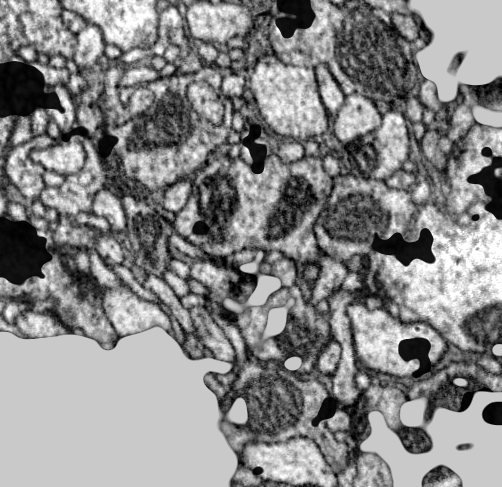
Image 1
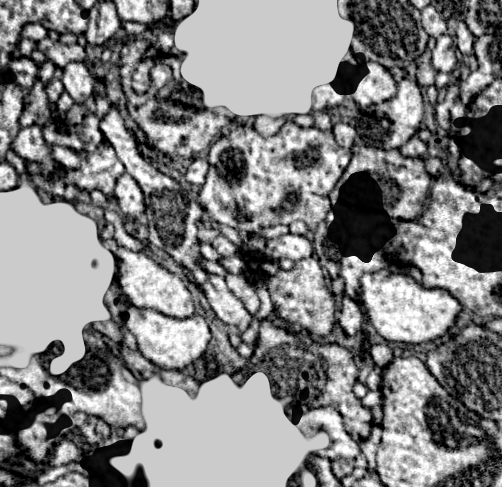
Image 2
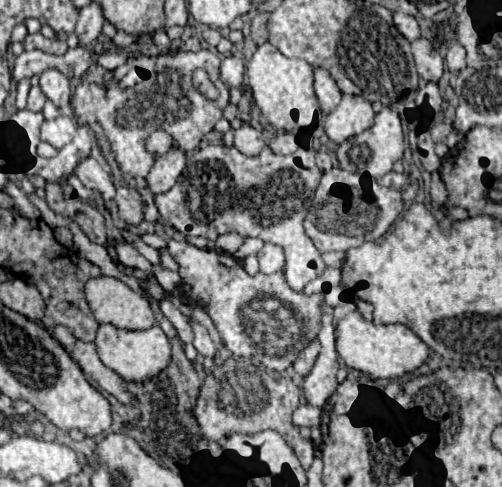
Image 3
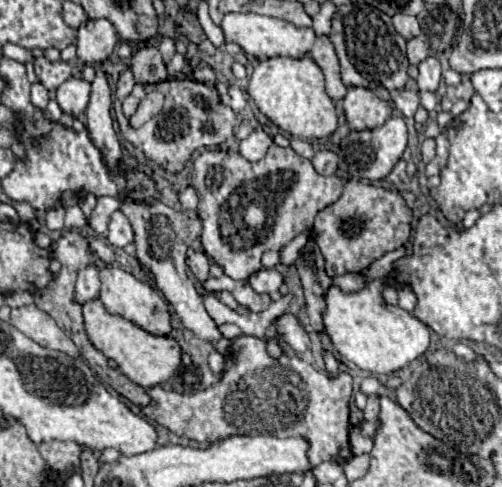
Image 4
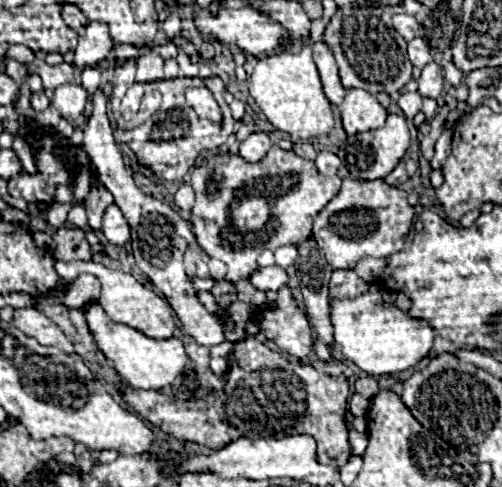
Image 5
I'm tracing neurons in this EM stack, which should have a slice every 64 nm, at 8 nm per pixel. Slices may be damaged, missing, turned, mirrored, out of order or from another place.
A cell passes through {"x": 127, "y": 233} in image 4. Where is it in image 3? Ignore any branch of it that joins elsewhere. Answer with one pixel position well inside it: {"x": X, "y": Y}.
{"x": 91, "y": 174}

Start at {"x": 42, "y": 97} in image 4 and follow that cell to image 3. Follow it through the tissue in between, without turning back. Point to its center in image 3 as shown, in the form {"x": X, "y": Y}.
{"x": 37, "y": 101}

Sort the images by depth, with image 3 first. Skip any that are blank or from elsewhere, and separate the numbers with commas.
3, 1, 2, 5, 4

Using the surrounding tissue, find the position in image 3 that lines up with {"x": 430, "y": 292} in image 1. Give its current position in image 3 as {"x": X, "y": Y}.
{"x": 411, "y": 294}

